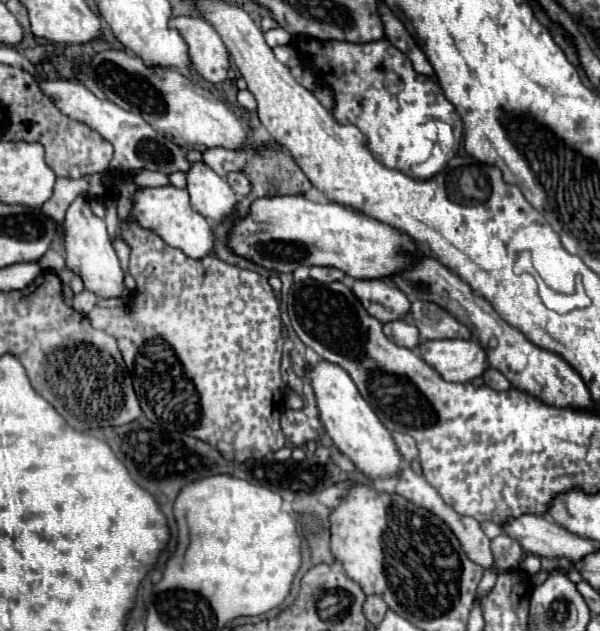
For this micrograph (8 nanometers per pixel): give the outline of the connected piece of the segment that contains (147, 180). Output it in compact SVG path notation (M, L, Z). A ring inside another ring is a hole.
M139 169L129 181L135 183L135 185L143 185L143 187L161 187L161 185L169 185L169 181L167 181L167 177L165 177L163 173L149 171L149 169Z

